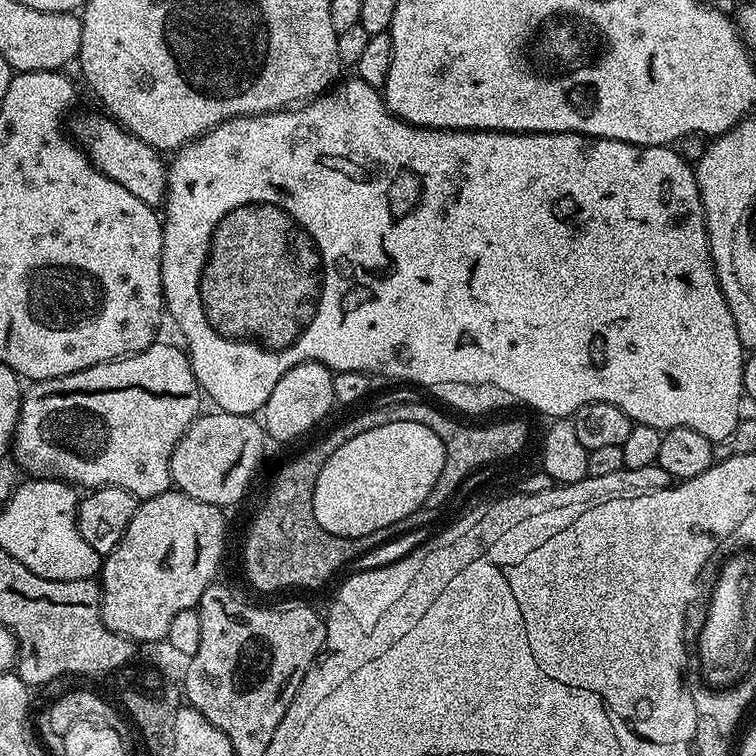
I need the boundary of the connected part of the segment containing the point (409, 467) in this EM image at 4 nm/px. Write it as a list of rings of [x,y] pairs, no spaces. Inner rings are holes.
[[[391,422],[355,435],[322,466],[314,486],[314,518],[323,530],[348,540],[401,522],[424,507],[445,458],[442,438],[417,422]]]

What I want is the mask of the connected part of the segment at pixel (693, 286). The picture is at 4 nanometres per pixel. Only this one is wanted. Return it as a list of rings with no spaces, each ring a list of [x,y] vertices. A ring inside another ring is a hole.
[[[351,78],[351,79],[352,79],[352,80],[348,80],[348,81],[346,81],[346,80],[347,80],[347,79],[345,79],[345,80],[344,80],[344,81],[343,81],[343,82],[340,82],[340,83],[337,83],[337,84],[336,84],[336,85],[335,85],[335,86],[333,86],[333,87],[331,87],[331,88],[329,88],[329,89],[328,89],[328,91],[327,91],[327,92],[325,92],[325,93],[324,93],[324,95],[322,95],[322,96],[318,96],[318,97],[316,97],[316,99],[314,99],[314,100],[310,100],[310,101],[307,101],[307,102],[305,102],[305,103],[303,103],[303,104],[301,104],[301,105],[299,105],[299,106],[293,106],[293,107],[290,107],[290,108],[286,108],[286,109],[283,109],[283,110],[281,110],[281,111],[278,111],[278,112],[263,112],[263,113],[262,113],[262,114],[261,114],[261,116],[239,116],[239,117],[238,117],[238,118],[234,118],[234,119],[233,119],[233,120],[227,120],[227,121],[226,121],[226,122],[222,122],[222,123],[221,123],[221,124],[220,124],[220,125],[219,125],[219,126],[217,126],[217,128],[212,128],[212,129],[210,129],[210,131],[209,131],[209,132],[205,132],[205,133],[204,133],[204,135],[203,135],[203,136],[199,136],[199,138],[198,138],[198,139],[196,139],[196,140],[190,140],[190,141],[188,141],[188,143],[187,143],[187,144],[185,144],[185,145],[184,145],[184,147],[183,147],[183,148],[181,148],[181,149],[179,149],[179,151],[177,151],[177,152],[176,152],[176,153],[175,153],[175,155],[173,155],[173,156],[176,156],[176,157],[174,157],[174,158],[173,158],[173,160],[170,160],[170,163],[169,163],[169,164],[168,164],[168,165],[167,165],[167,169],[168,169],[168,191],[167,191],[167,193],[166,193],[166,199],[165,199],[165,201],[164,201],[164,203],[163,203],[163,205],[162,205],[162,212],[163,212],[163,216],[162,216],[162,227],[163,227],[163,229],[164,229],[164,241],[163,241],[163,242],[162,242],[162,286],[163,286],[163,287],[164,287],[164,303],[165,303],[165,305],[166,305],[166,312],[167,312],[167,315],[169,315],[169,314],[170,314],[170,315],[172,315],[172,320],[173,320],[173,322],[174,322],[174,323],[176,323],[176,324],[177,324],[177,326],[178,326],[178,327],[180,327],[180,332],[181,332],[181,334],[182,334],[182,335],[184,335],[184,340],[185,340],[185,342],[184,342],[184,341],[183,341],[183,343],[184,343],[184,344],[185,344],[185,345],[186,345],[186,351],[187,351],[187,353],[188,353],[188,359],[189,359],[189,360],[191,360],[191,362],[192,362],[192,369],[193,369],[193,370],[194,370],[194,374],[195,374],[195,375],[196,375],[196,380],[197,380],[197,382],[199,382],[199,384],[200,384],[200,387],[201,387],[201,389],[202,389],[202,392],[203,392],[203,395],[204,395],[204,396],[205,396],[205,397],[207,397],[207,399],[208,399],[208,396],[209,396],[209,398],[210,398],[210,399],[212,399],[212,400],[213,400],[213,402],[214,402],[214,403],[216,403],[216,404],[213,404],[213,405],[215,405],[215,407],[216,407],[216,408],[217,408],[217,409],[219,409],[219,411],[222,411],[222,412],[229,412],[229,413],[230,413],[230,414],[238,414],[238,415],[239,415],[239,416],[252,416],[252,415],[253,415],[253,414],[256,414],[256,413],[259,413],[259,412],[260,412],[260,411],[261,411],[261,409],[263,409],[263,406],[264,406],[264,403],[265,403],[265,402],[266,402],[266,401],[267,401],[267,400],[268,400],[268,399],[269,399],[269,398],[270,398],[270,390],[274,390],[274,386],[278,386],[278,378],[282,378],[282,374],[286,374],[286,370],[290,370],[290,369],[291,369],[291,368],[293,368],[293,367],[294,367],[294,366],[298,366],[298,365],[299,365],[299,364],[305,364],[305,363],[306,363],[306,362],[310,362],[310,361],[311,361],[311,360],[313,360],[313,361],[314,361],[314,362],[318,362],[318,363],[319,363],[319,364],[325,364],[325,365],[326,365],[326,367],[328,367],[328,368],[331,368],[331,369],[332,369],[332,371],[333,371],[333,373],[338,373],[338,372],[366,372],[366,373],[369,373],[369,374],[371,374],[371,375],[372,375],[372,376],[373,376],[373,377],[376,377],[376,378],[379,378],[379,376],[389,376],[389,378],[390,378],[390,379],[392,379],[392,380],[408,380],[408,382],[415,382],[415,381],[416,381],[416,380],[417,380],[417,379],[418,379],[418,378],[487,378],[487,380],[488,380],[488,381],[489,381],[489,382],[490,382],[490,383],[491,383],[491,385],[492,385],[492,386],[493,386],[493,385],[496,385],[496,384],[500,384],[500,385],[501,385],[501,386],[507,386],[507,387],[509,387],[509,389],[510,389],[510,390],[511,390],[511,391],[514,391],[514,393],[515,393],[515,397],[519,397],[519,398],[520,398],[520,399],[521,399],[521,405],[524,405],[524,406],[528,406],[528,404],[529,404],[529,406],[530,406],[530,407],[532,407],[532,408],[537,408],[537,410],[538,410],[538,411],[540,411],[540,412],[545,412],[545,414],[546,414],[546,415],[548,415],[548,418],[568,418],[568,417],[571,417],[571,416],[572,416],[572,415],[573,415],[573,413],[575,413],[575,411],[576,411],[576,409],[578,409],[578,408],[581,408],[581,407],[582,407],[582,405],[584,405],[584,404],[589,404],[589,403],[590,403],[590,402],[594,402],[594,401],[595,401],[595,400],[601,400],[601,401],[602,401],[602,402],[610,402],[610,403],[611,403],[611,404],[613,404],[613,405],[614,405],[614,406],[618,406],[618,407],[619,407],[619,408],[621,408],[621,409],[622,409],[622,410],[623,410],[623,412],[625,412],[625,414],[627,414],[627,416],[628,416],[628,417],[630,417],[630,419],[631,419],[631,420],[632,420],[632,421],[633,421],[633,422],[635,422],[635,423],[637,423],[637,424],[645,424],[645,425],[646,425],[646,426],[654,426],[654,427],[655,427],[655,428],[658,428],[658,429],[661,429],[661,430],[667,430],[667,429],[670,429],[670,428],[689,428],[689,429],[690,429],[690,430],[698,430],[698,434],[702,434],[702,435],[703,435],[703,436],[705,436],[705,438],[707,438],[707,440],[711,440],[711,441],[713,441],[713,442],[719,442],[719,441],[722,441],[722,440],[725,440],[725,439],[726,439],[726,438],[730,438],[730,434],[734,434],[734,426],[738,426],[738,422],[739,422],[739,421],[740,421],[740,419],[742,419],[742,412],[740,412],[740,400],[741,400],[741,404],[742,404],[742,397],[743,397],[743,396],[744,396],[744,362],[745,362],[745,359],[746,359],[746,349],[745,349],[745,346],[744,346],[744,344],[743,344],[743,342],[742,342],[742,341],[741,341],[741,340],[740,340],[740,339],[739,339],[739,338],[738,338],[738,330],[737,330],[737,329],[736,329],[736,323],[735,323],[735,322],[734,322],[734,318],[733,318],[733,317],[732,317],[732,315],[731,315],[731,314],[730,314],[730,306],[729,306],[729,305],[728,305],[728,303],[727,303],[727,302],[726,302],[726,298],[725,298],[725,297],[724,297],[724,295],[723,295],[723,294],[722,294],[722,286],[721,286],[721,285],[720,285],[720,283],[719,283],[719,282],[718,282],[718,278],[717,278],[717,277],[716,277],[716,270],[715,270],[715,268],[713,268],[713,267],[712,267],[712,251],[711,251],[711,250],[710,250],[710,246],[709,246],[709,245],[708,245],[708,231],[707,231],[707,230],[706,230],[706,222],[705,222],[705,221],[704,221],[704,207],[703,207],[703,206],[702,206],[702,198],[701,198],[701,197],[700,197],[700,191],[699,191],[699,190],[698,190],[698,182],[697,182],[697,181],[696,181],[696,174],[695,174],[695,171],[694,171],[694,168],[693,168],[693,165],[692,165],[692,164],[691,164],[691,163],[689,163],[689,164],[687,164],[687,162],[686,162],[686,161],[684,161],[684,160],[683,160],[683,158],[682,158],[682,157],[680,157],[680,156],[679,156],[679,154],[678,154],[678,153],[676,153],[676,152],[675,152],[675,151],[676,151],[676,150],[677,150],[677,149],[676,149],[676,148],[675,148],[675,147],[672,147],[672,146],[661,146],[661,147],[659,147],[659,148],[643,148],[643,147],[642,147],[642,145],[641,145],[641,144],[627,144],[627,143],[626,143],[626,142],[622,142],[622,141],[621,141],[621,140],[602,140],[602,139],[600,139],[600,137],[599,137],[599,136],[584,136],[584,135],[583,135],[583,134],[581,134],[581,132],[455,132],[455,131],[454,131],[454,130],[442,130],[442,129],[441,129],[441,128],[419,128],[419,127],[418,127],[418,126],[414,126],[414,125],[413,125],[413,124],[408,124],[408,123],[406,123],[406,122],[405,122],[405,121],[404,121],[404,120],[399,120],[399,118],[398,118],[398,117],[397,117],[397,116],[393,116],[393,115],[392,115],[392,113],[391,113],[391,112],[389,112],[389,111],[388,111],[388,107],[387,107],[387,106],[386,106],[386,105],[384,105],[384,97],[383,97],[383,95],[381,95],[381,93],[380,93],[380,92],[379,92],[379,91],[378,91],[378,90],[377,90],[377,89],[376,89],[376,88],[375,88],[375,87],[374,87],[374,86],[370,86],[370,85],[369,85],[369,84],[367,84],[367,83],[366,83],[366,82],[362,82],[362,81],[361,81],[361,80],[360,80],[360,79],[359,79],[359,78]]]

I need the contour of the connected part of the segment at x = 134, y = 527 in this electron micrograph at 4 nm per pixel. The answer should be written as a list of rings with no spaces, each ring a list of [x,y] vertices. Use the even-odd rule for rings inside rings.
[[[169,490],[158,494],[157,496],[149,496],[141,499],[136,506],[134,518],[130,518],[130,526],[126,526],[126,534],[122,534],[122,542],[118,542],[116,549],[110,555],[103,557],[100,571],[98,573],[98,583],[100,586],[100,613],[102,614],[102,622],[110,630],[114,630],[114,634],[125,636],[128,640],[139,642],[141,645],[152,644],[155,640],[163,641],[167,637],[170,630],[170,622],[177,616],[182,614],[182,610],[190,610],[199,605],[202,594],[217,579],[216,571],[220,568],[220,555],[224,552],[224,516],[219,507],[206,502],[198,502],[194,498],[190,498],[179,490]]]

